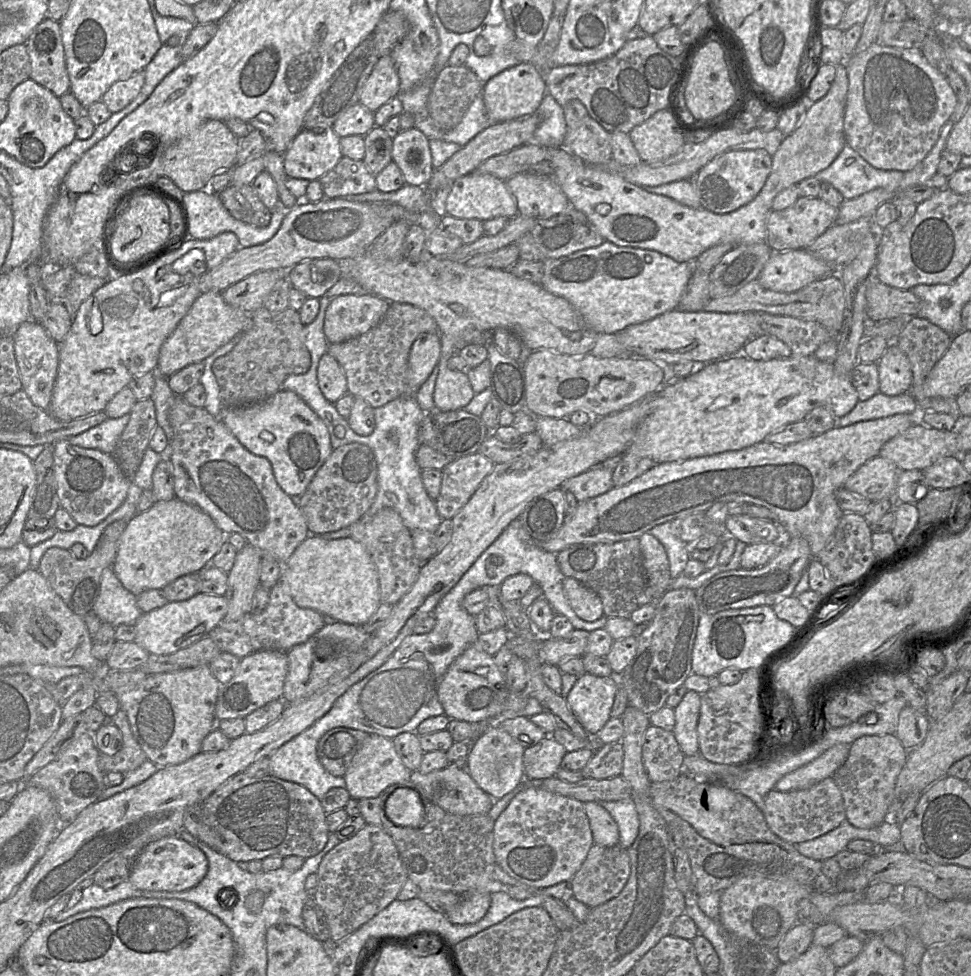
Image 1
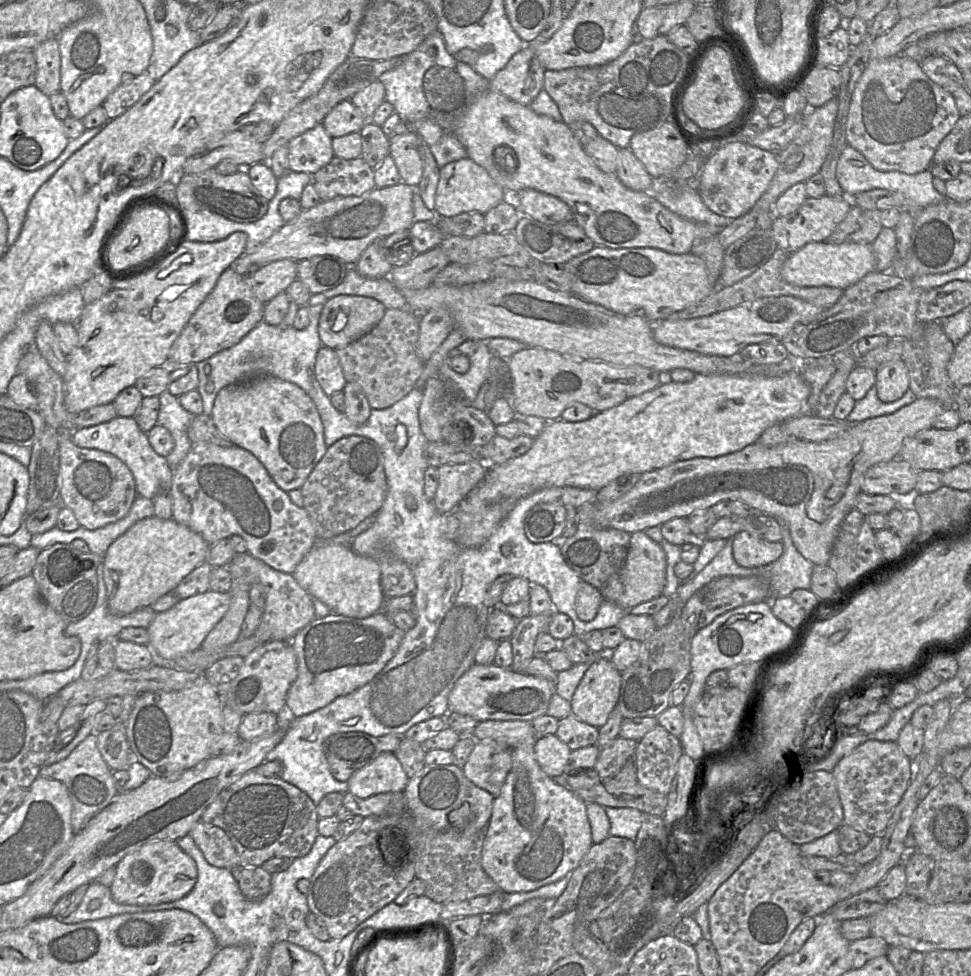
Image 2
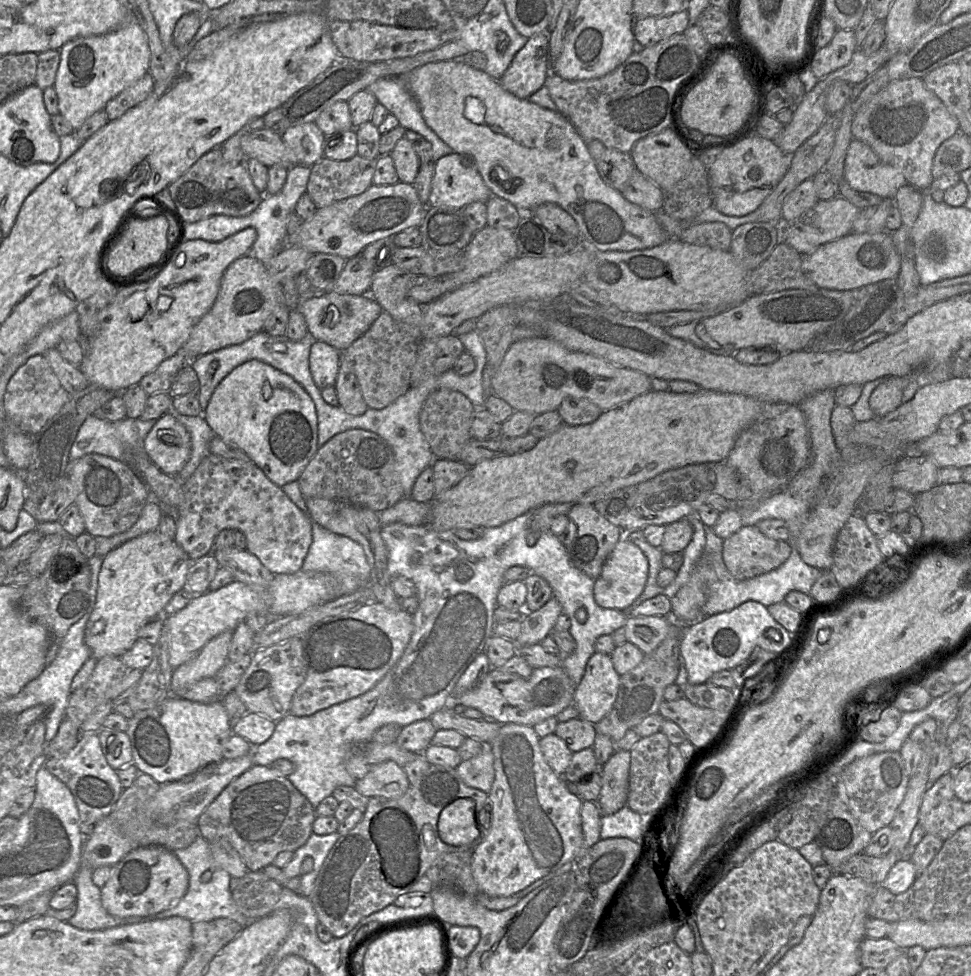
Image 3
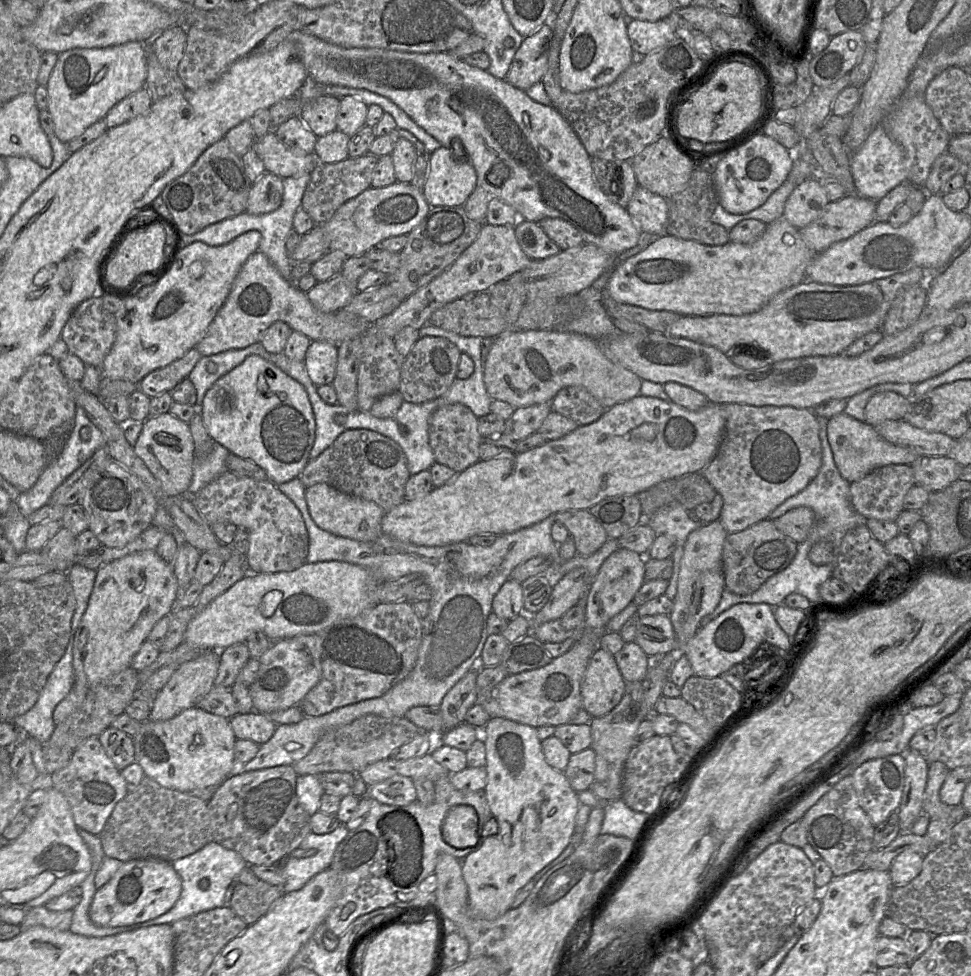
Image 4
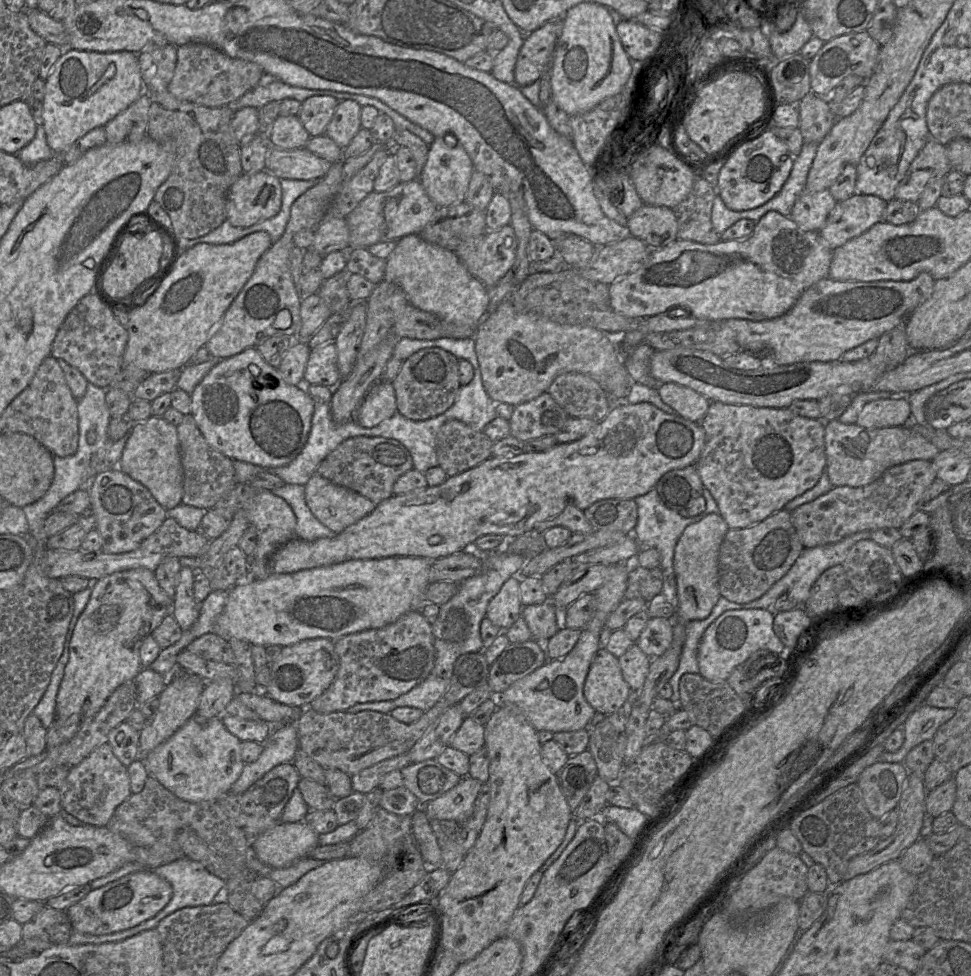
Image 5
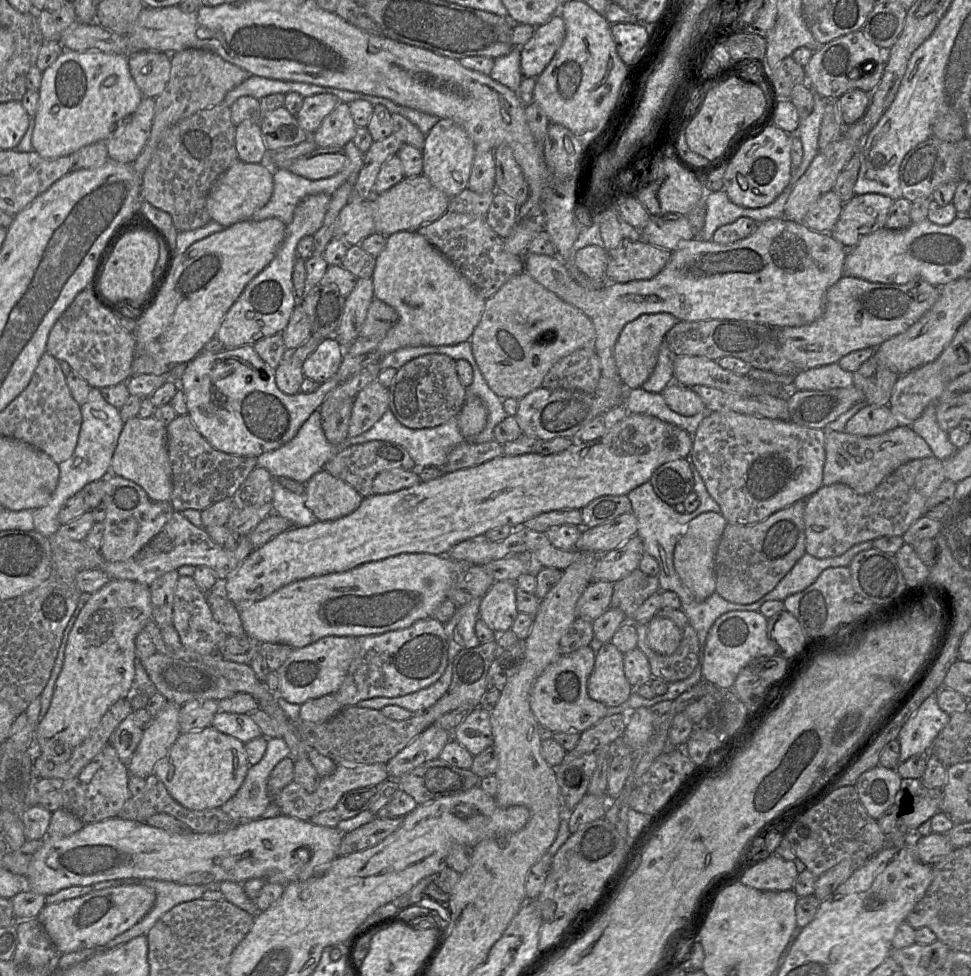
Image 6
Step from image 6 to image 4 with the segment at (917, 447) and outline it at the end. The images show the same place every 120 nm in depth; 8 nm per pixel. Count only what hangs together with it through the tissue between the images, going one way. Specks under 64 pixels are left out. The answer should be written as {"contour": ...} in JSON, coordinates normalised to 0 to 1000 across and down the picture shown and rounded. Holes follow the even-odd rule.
{"contour":[[[869,422],[853,430],[852,449],[860,476],[866,488],[874,495],[888,491],[903,480],[918,475],[938,476],[946,468],[950,468],[933,458],[912,452],[901,438],[884,431]]]}

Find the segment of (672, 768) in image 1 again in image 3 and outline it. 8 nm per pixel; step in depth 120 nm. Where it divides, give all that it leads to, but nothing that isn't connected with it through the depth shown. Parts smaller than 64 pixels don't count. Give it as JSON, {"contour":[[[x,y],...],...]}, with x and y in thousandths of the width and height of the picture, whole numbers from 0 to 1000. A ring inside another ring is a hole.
{"contour":[[[679,749],[659,758],[649,767],[648,806],[645,825],[659,835],[667,835],[683,826],[691,806],[689,787],[689,764],[687,754]]]}

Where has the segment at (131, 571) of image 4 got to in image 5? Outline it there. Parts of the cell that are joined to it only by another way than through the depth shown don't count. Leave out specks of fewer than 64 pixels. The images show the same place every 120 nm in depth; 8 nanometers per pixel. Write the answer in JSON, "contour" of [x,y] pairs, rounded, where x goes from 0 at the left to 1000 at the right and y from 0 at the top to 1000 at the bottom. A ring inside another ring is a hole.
{"contour":[[[140,582],[118,586],[96,595],[91,618],[82,629],[71,660],[71,675],[58,714],[58,736],[81,732],[83,737],[98,733],[112,713],[127,700],[138,697],[145,688],[143,666],[147,655],[176,628],[177,615],[165,602],[159,585]]]}

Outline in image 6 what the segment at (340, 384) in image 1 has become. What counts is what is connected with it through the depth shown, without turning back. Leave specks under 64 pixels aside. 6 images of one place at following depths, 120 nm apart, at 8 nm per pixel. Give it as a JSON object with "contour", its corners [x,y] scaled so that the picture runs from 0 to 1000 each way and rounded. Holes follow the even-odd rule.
{"contour":[[[344,345],[333,347],[311,372],[313,386],[329,393],[337,391],[348,380],[353,365],[354,358]]]}

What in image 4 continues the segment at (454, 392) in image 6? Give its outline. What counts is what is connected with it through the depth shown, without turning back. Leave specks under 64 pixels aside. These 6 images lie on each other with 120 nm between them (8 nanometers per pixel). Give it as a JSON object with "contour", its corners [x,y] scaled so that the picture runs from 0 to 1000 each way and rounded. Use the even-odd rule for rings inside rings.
{"contour":[[[433,345],[417,366],[410,402],[418,412],[434,414],[455,406],[465,394],[471,383],[475,361],[456,345]]]}

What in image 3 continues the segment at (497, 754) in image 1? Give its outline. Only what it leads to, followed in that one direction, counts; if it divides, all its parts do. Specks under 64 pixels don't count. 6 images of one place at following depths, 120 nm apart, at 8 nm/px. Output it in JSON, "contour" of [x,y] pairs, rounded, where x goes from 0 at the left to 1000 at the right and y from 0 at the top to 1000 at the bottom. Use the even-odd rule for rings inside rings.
{"contour":[[[498,763],[493,774],[476,780],[470,789],[481,805],[504,814],[510,797],[509,774],[504,763]]]}

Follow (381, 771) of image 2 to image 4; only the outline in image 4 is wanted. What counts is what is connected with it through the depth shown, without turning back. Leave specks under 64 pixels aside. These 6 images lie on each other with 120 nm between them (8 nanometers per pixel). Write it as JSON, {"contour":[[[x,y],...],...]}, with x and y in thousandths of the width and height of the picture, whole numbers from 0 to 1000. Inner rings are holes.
{"contour":[[[414,794],[379,805],[377,816],[404,826],[417,826],[429,820],[425,798]]]}

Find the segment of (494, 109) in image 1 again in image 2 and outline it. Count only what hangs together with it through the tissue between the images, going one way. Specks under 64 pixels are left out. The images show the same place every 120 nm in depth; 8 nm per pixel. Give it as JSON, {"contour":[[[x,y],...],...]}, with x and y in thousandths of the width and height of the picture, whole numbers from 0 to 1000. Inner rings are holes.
{"contour":[[[541,46],[504,83],[504,90],[532,106],[546,109],[560,91],[561,73],[548,47]]]}

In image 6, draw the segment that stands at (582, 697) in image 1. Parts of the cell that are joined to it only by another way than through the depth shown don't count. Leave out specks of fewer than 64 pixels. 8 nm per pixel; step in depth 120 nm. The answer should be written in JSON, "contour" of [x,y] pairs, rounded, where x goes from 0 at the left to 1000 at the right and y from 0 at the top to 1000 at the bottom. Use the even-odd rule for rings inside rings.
{"contour":[[[630,659],[617,660],[612,684],[605,698],[609,716],[625,724],[645,719],[652,708],[643,690],[641,670]]]}

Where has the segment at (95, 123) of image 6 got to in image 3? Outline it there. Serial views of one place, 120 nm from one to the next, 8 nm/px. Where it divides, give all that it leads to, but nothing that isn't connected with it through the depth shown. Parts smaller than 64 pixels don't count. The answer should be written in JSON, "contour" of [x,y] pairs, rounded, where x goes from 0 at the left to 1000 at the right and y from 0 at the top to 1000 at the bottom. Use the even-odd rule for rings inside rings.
{"contour":[[[134,9],[133,20],[120,30],[106,36],[74,40],[64,46],[61,53],[62,63],[55,90],[60,100],[61,117],[72,126],[76,134],[153,73],[152,43]]]}

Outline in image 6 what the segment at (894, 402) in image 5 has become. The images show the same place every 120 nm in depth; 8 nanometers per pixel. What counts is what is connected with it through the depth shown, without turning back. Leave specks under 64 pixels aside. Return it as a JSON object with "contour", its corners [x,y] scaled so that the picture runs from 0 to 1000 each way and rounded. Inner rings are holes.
{"contour":[[[891,416],[871,433],[870,444],[884,447],[903,447],[927,434],[915,416]]]}

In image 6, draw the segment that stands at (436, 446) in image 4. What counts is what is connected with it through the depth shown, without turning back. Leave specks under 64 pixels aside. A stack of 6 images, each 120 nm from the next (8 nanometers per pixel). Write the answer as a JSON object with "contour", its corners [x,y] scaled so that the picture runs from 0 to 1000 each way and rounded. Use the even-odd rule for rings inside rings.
{"contour":[[[479,451],[461,464],[458,485],[487,480],[518,465],[517,456],[510,451],[494,455],[487,455]]]}

